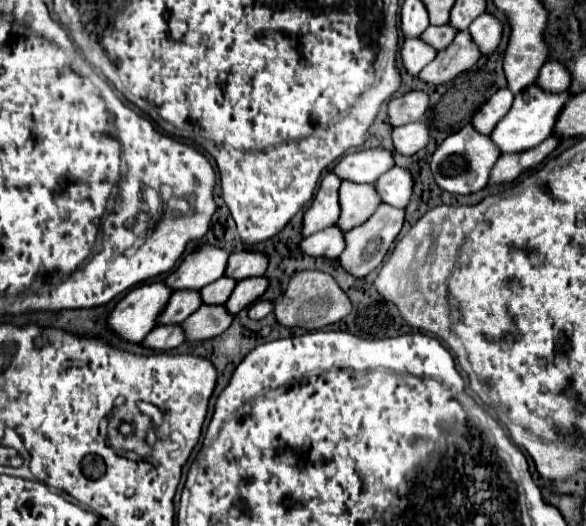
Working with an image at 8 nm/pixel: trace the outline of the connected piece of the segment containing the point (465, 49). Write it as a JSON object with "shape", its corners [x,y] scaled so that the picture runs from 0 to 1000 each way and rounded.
{"shape":[[[800,57],[783,61],[763,95],[749,99],[739,118],[732,118],[718,137],[715,148],[739,160],[756,160],[773,152],[780,141],[800,133],[821,110],[817,91],[804,80]]]}

